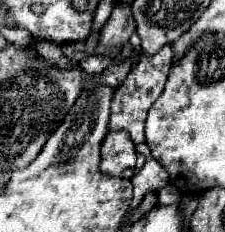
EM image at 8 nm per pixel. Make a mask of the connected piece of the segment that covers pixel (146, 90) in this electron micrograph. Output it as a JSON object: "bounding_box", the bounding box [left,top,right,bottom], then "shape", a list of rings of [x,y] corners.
{"bounding_box":[109,43,173,144],"shape":[[[167,43],[161,51],[157,51],[155,55],[141,55],[139,63],[131,69],[131,73],[125,77],[125,81],[117,87],[113,103],[111,103],[111,119],[109,119],[109,129],[111,131],[131,131],[131,139],[135,144],[145,142],[145,122],[148,111],[153,105],[153,101],[161,95],[165,81],[167,81],[167,73],[173,65],[173,47],[171,43]]]}

